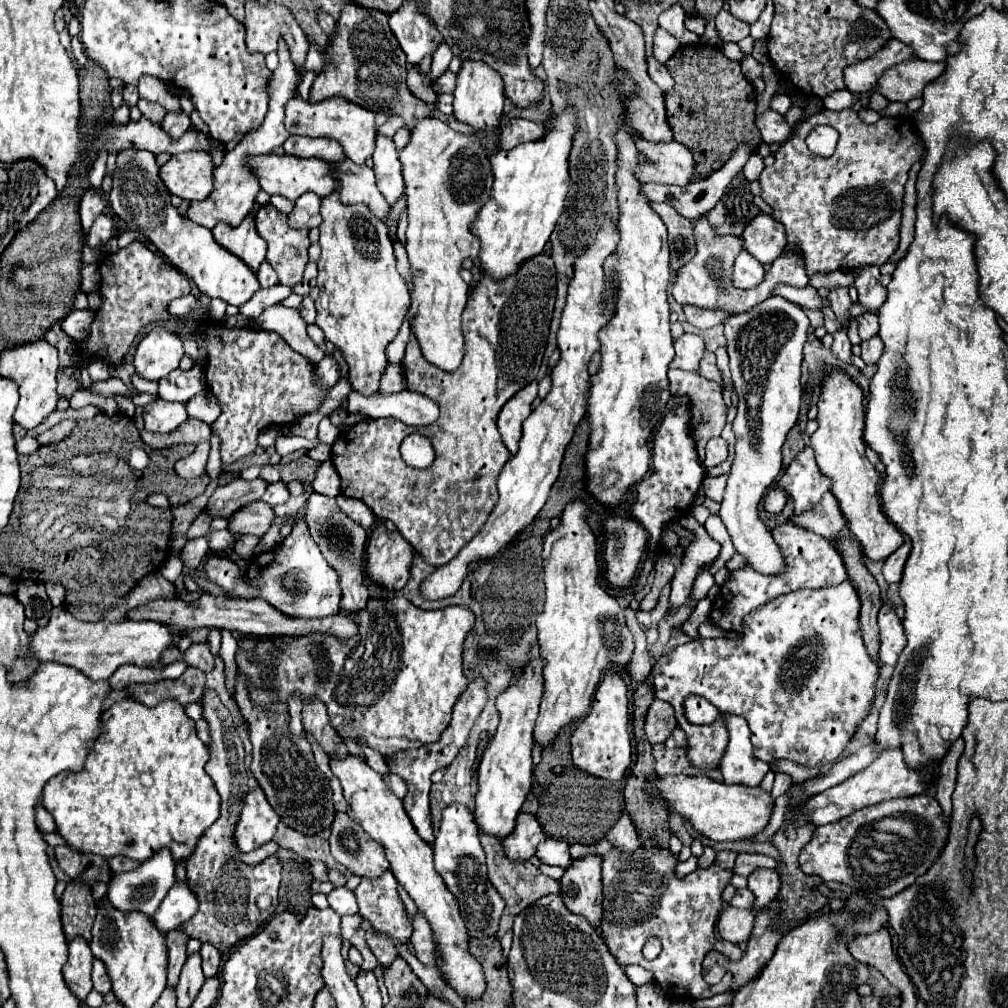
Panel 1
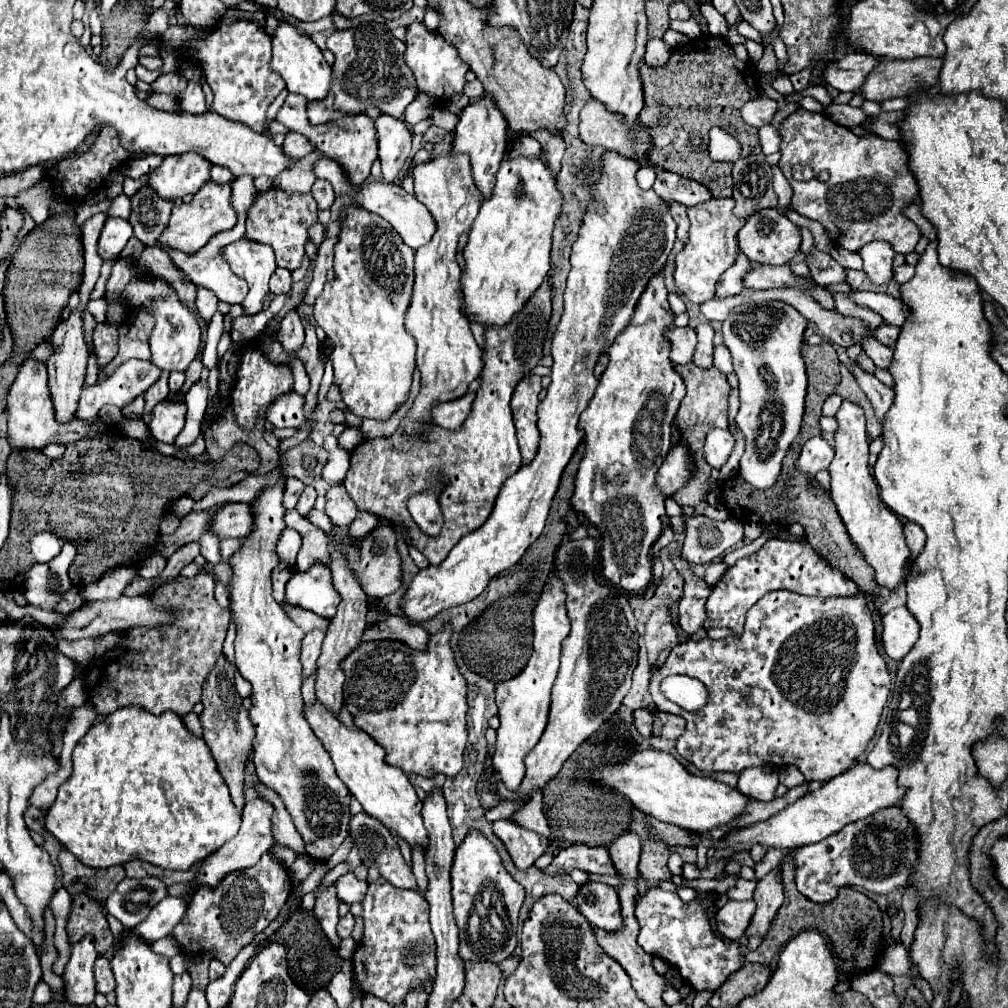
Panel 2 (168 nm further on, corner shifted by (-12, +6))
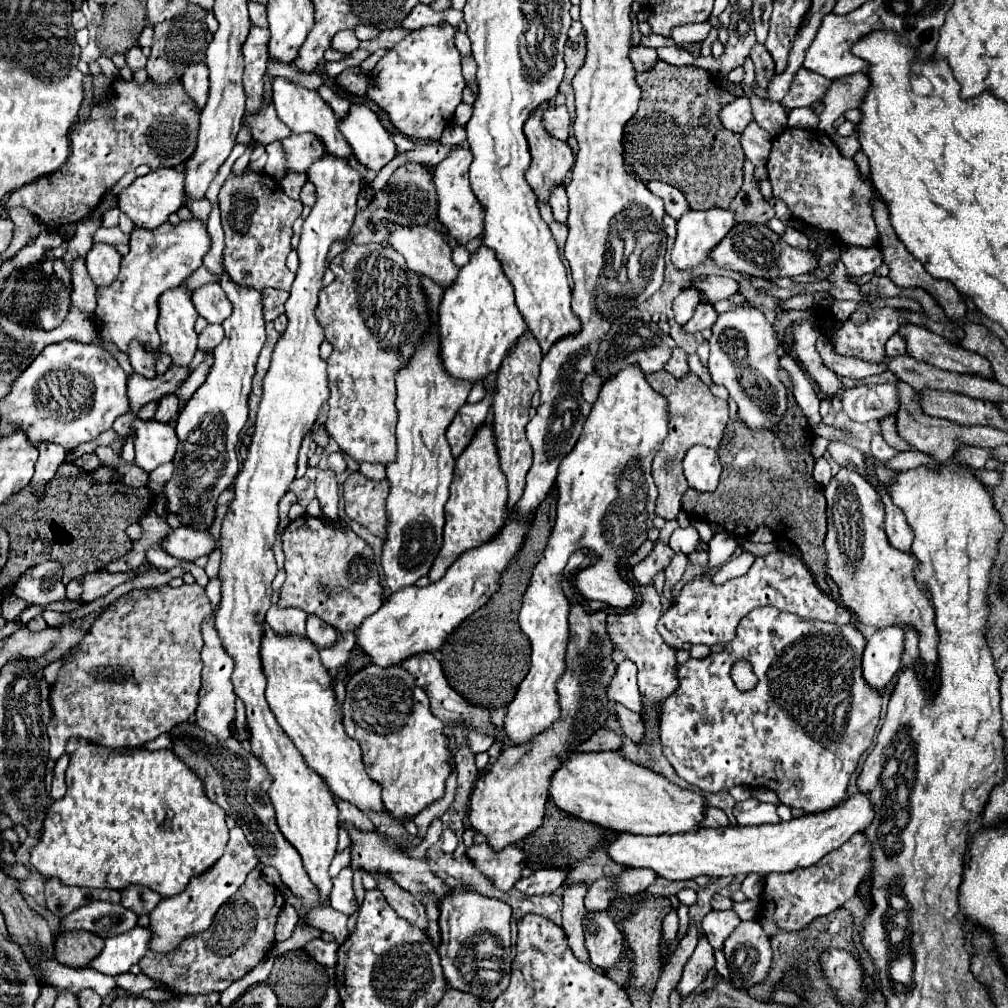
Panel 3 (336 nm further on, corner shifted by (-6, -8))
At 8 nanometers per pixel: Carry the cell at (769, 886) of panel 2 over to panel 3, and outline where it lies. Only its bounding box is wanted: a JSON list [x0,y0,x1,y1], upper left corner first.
[724,920,770,992]

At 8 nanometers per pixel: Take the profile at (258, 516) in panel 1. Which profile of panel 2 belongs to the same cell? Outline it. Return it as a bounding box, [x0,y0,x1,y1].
[212,502,254,538]

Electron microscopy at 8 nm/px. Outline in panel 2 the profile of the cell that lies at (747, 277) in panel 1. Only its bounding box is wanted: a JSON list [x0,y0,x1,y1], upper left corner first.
[716,254,752,296]

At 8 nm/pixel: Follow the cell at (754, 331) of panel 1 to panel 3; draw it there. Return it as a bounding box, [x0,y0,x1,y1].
[708,306,786,428]

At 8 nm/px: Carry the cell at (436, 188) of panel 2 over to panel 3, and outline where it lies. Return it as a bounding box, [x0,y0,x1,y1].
[382,278,470,592]

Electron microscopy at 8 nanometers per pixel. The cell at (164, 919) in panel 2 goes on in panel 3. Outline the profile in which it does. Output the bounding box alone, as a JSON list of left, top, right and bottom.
[88,928,148,976]

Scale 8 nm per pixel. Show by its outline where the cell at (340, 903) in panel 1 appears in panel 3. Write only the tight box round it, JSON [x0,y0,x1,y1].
[330,868,358,914]

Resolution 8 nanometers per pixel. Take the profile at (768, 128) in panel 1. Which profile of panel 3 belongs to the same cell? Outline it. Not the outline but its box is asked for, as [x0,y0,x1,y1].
[720,96,754,134]

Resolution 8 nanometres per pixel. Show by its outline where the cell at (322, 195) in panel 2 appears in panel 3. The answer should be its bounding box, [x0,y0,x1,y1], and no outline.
[300,182,316,206]

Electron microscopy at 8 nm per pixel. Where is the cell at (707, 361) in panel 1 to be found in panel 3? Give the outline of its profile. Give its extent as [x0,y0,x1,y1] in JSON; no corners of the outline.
[664,348,688,378]

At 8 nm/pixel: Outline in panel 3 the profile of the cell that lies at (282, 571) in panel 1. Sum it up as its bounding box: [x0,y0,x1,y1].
[306,616,336,648]

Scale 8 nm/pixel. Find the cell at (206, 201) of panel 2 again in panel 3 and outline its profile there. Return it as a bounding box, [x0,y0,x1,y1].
[94,218,210,354]

